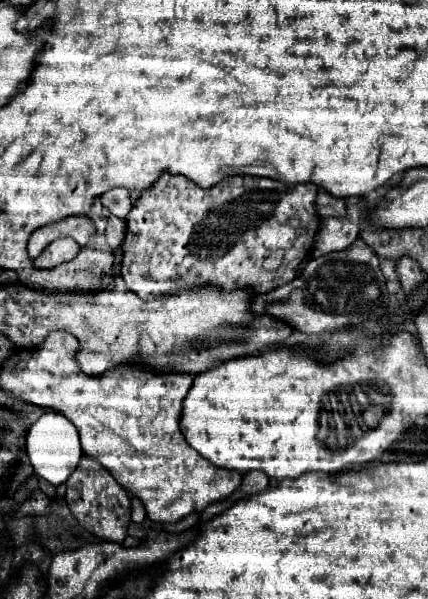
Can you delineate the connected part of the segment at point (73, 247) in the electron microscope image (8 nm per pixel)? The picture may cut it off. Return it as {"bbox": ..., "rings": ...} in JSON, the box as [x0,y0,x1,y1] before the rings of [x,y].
{"bbox":[33,238,79,268],"rings":[[[57,238],[51,244],[45,246],[45,250],[39,254],[37,260],[33,260],[35,268],[55,268],[63,262],[73,260],[79,254],[79,246],[73,238]]]}

